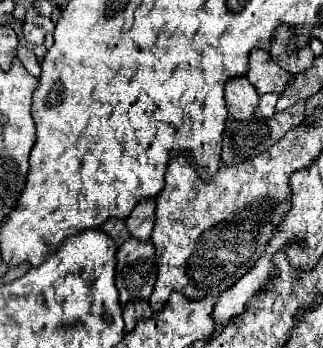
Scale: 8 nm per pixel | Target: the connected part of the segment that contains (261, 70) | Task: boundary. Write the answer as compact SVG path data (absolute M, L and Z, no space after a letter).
M253 49L249 57L249 73L247 79L257 89L259 95L265 93L283 93L283 89L289 85L291 75L285 73L267 51Z

